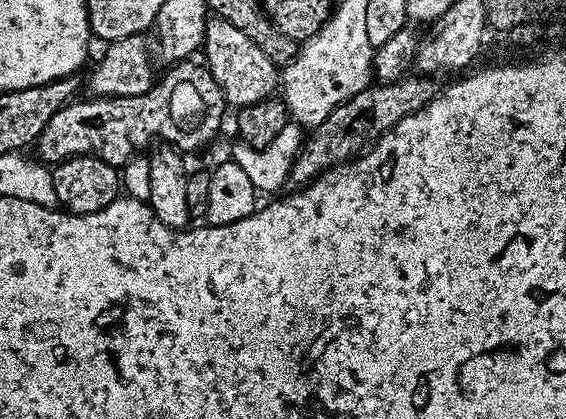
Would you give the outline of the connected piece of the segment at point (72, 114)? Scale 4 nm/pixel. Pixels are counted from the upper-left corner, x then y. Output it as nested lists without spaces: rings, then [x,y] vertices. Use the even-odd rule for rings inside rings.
[[[196,60],[177,62],[164,79],[162,77],[145,94],[130,96],[129,98],[98,98],[88,96],[85,102],[73,100],[67,106],[63,106],[58,112],[54,112],[50,124],[42,131],[38,139],[40,154],[45,163],[59,164],[70,158],[91,156],[102,160],[106,164],[121,168],[131,158],[139,155],[144,150],[143,146],[151,144],[155,138],[161,138],[161,143],[167,144],[181,152],[196,150],[204,146],[220,130],[224,122],[224,110],[226,103],[222,88],[214,80],[214,76],[208,71],[207,65]]]

